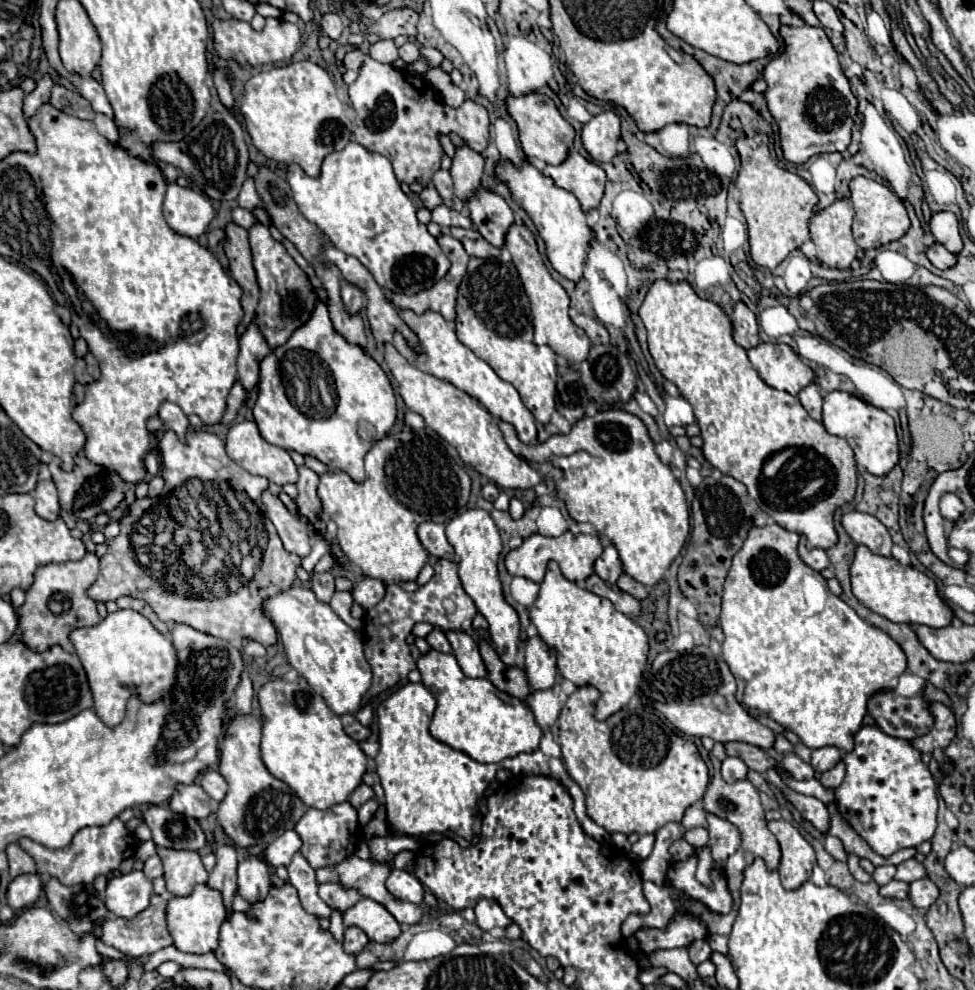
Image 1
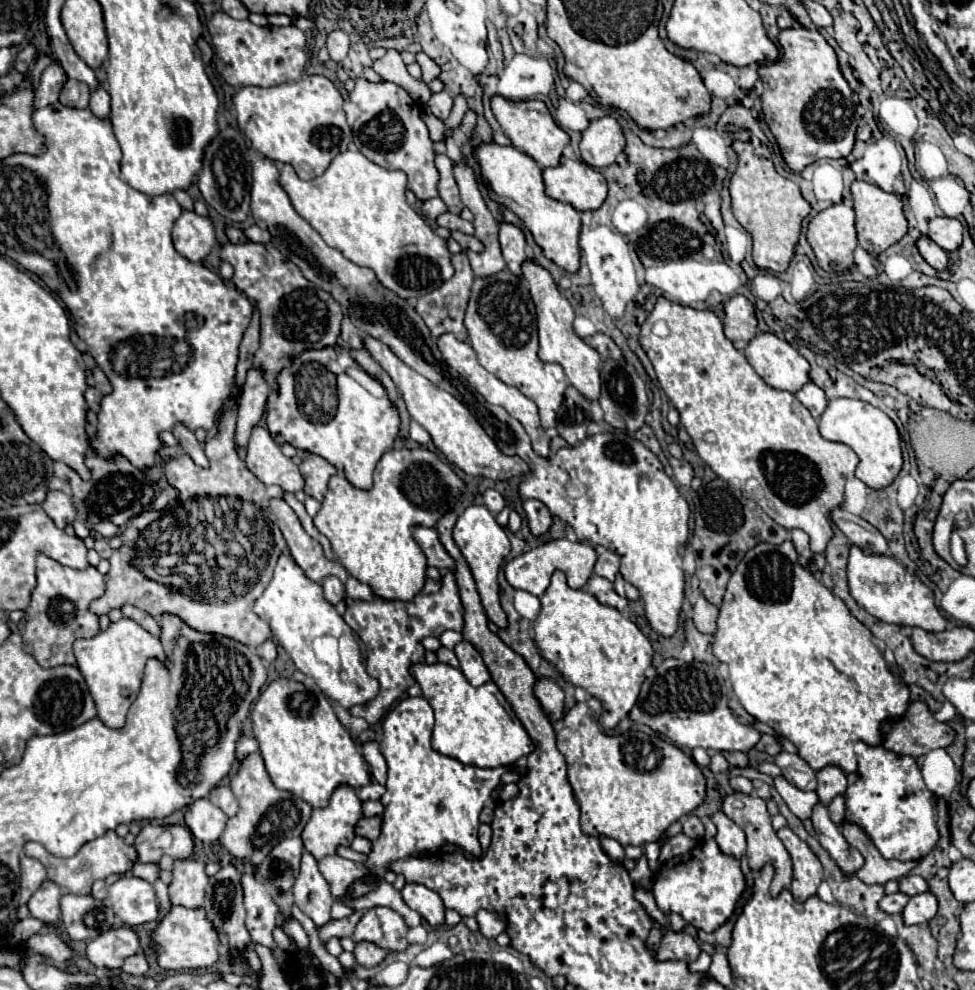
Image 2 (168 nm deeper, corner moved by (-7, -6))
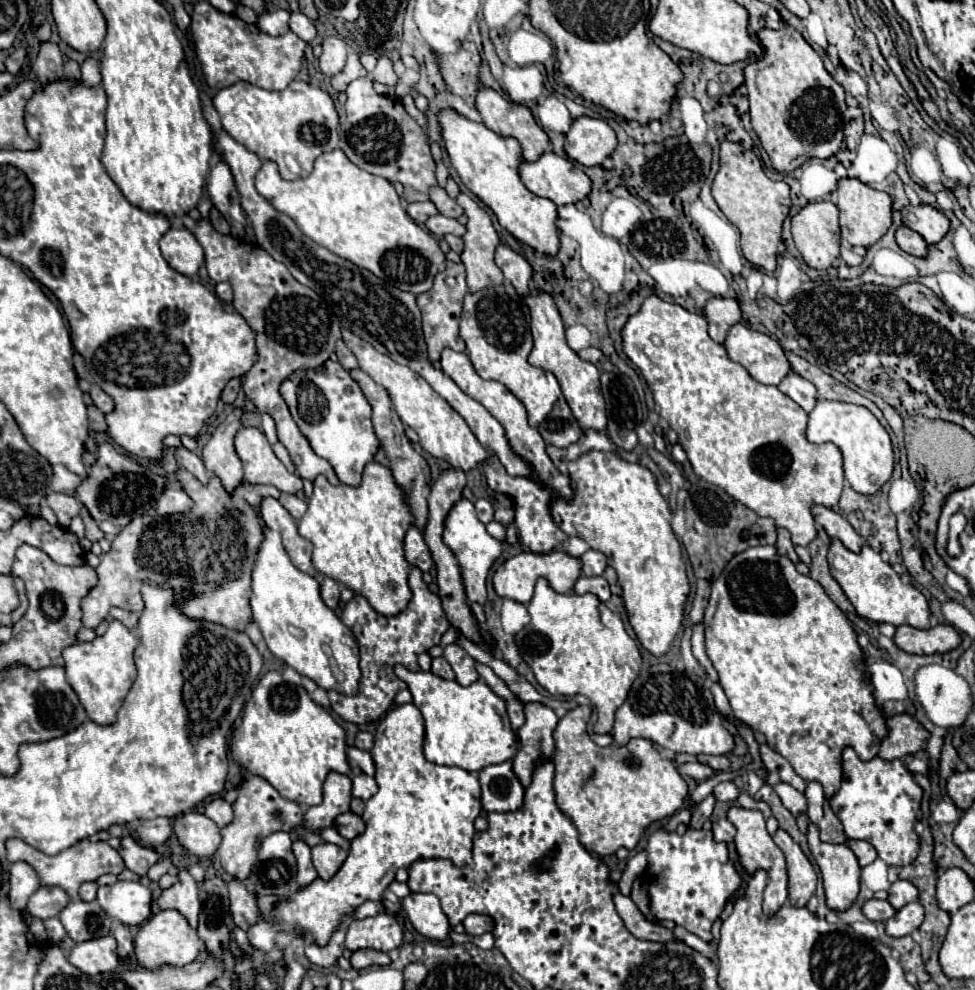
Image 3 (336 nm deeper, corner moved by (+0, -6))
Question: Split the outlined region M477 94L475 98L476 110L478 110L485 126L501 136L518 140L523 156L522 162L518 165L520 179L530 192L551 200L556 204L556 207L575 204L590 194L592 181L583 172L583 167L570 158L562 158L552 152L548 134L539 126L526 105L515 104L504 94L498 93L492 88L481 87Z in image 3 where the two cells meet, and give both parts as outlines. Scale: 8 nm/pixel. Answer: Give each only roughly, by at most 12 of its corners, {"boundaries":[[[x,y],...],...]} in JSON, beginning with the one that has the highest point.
{"boundaries":[[[481,87],[476,110],[501,136],[534,162],[550,138],[526,105]],[[544,151],[518,165],[524,186],[556,207],[590,194],[581,165]]]}

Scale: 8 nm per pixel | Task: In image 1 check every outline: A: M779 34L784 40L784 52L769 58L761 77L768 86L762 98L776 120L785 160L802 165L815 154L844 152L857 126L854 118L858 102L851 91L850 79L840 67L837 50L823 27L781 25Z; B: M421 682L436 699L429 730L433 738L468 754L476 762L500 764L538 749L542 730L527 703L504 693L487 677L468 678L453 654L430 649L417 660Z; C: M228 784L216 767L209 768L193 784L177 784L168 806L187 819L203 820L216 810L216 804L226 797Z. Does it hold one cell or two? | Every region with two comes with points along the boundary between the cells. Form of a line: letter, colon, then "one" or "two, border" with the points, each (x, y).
A: one
B: one
C: two, border (198, 782), (202, 790), (215, 804)

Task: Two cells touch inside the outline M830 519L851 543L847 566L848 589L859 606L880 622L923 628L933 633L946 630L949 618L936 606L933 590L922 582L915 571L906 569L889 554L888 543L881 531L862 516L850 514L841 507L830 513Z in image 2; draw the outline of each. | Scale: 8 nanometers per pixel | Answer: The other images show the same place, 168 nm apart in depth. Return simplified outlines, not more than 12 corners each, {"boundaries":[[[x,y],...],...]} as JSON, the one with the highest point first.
{"boundaries":[[[839,507],[830,519],[864,554],[889,554],[881,531]],[[851,545],[852,598],[880,622],[946,630],[933,590]]]}

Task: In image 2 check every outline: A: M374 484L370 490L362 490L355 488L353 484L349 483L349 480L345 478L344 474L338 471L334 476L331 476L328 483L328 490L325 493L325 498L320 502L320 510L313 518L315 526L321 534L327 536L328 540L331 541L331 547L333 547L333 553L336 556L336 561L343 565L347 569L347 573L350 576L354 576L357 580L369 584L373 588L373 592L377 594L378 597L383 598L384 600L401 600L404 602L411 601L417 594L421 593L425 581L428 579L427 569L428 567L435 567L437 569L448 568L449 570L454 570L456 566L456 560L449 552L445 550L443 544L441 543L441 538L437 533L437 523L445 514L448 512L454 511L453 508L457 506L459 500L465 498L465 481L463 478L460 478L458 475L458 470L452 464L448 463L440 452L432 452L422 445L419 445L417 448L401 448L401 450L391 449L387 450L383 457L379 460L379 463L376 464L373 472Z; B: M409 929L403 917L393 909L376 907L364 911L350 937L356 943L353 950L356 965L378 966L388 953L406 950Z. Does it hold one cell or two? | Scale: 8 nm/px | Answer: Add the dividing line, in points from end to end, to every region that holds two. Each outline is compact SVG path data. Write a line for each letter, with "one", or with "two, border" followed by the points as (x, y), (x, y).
A: two, border (435, 528), (420, 525), (413, 532), (413, 537), (424, 554), (428, 566)
B: two, border (356, 943), (364, 940), (372, 941), (382, 947), (387, 953)

